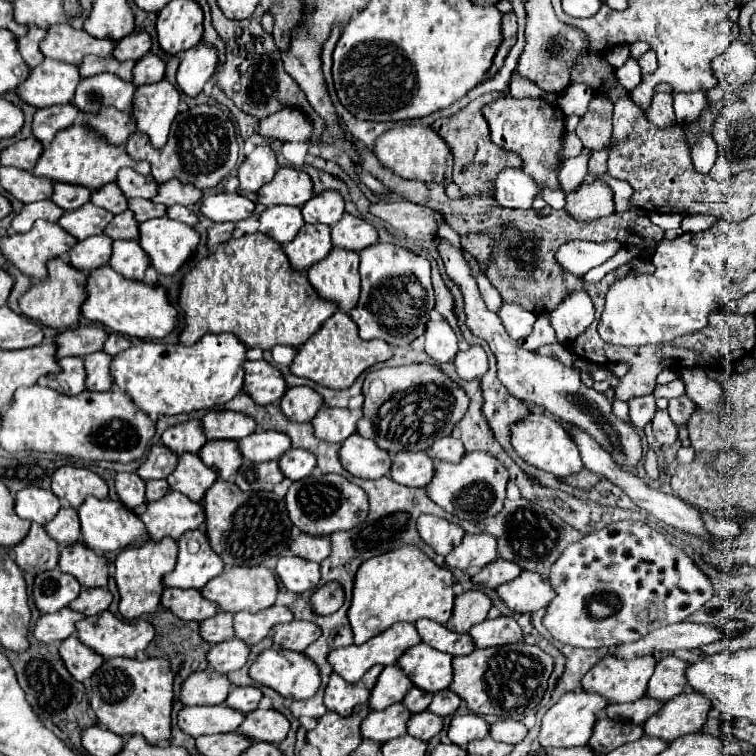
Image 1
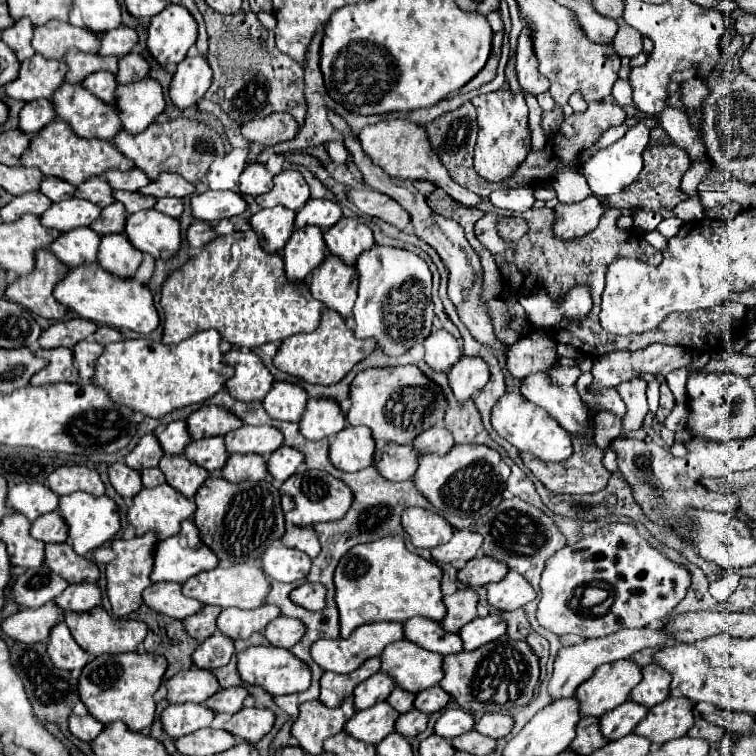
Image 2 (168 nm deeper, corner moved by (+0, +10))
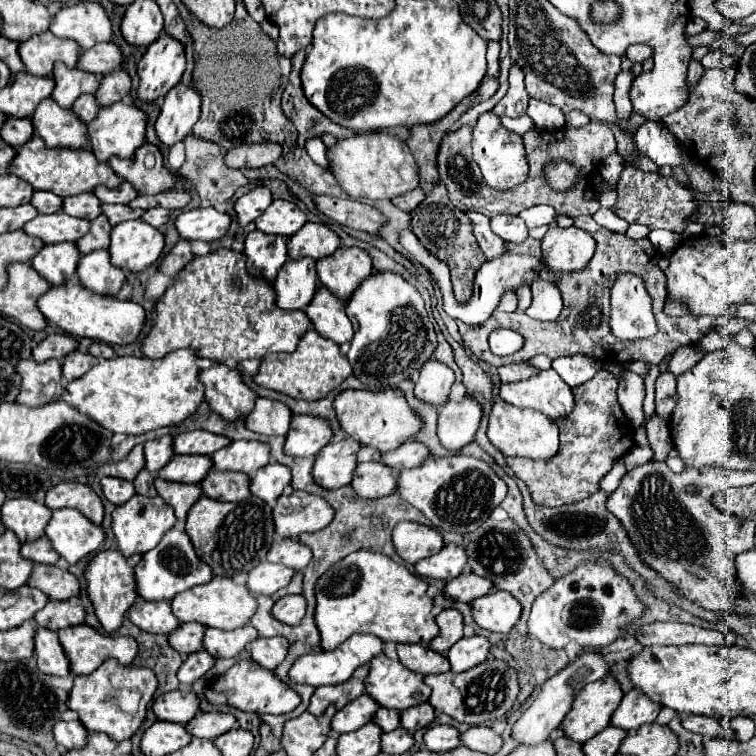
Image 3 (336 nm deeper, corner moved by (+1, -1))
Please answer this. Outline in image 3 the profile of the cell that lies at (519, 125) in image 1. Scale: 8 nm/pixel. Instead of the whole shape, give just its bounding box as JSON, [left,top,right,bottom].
[473,112,529,190]

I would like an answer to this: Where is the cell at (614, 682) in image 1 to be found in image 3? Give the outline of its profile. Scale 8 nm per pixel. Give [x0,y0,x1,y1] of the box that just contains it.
[563,676,623,742]

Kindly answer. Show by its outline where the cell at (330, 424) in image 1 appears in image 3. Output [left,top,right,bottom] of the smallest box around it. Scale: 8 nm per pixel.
[285,414,333,456]

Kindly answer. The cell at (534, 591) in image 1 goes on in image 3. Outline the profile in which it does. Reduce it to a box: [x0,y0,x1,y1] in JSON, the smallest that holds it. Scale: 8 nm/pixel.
[473,592,521,634]

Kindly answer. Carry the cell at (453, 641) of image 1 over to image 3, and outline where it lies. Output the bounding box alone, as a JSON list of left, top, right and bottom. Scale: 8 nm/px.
[397,644,451,674]

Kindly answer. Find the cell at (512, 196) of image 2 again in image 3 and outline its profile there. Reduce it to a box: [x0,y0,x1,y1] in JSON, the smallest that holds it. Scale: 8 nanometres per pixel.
[491,216,527,242]

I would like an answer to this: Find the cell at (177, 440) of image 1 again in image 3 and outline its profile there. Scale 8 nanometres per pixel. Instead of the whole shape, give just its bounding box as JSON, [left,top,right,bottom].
[145,436,175,474]

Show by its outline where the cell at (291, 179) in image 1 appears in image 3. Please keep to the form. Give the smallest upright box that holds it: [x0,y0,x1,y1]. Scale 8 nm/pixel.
[255,200,307,236]

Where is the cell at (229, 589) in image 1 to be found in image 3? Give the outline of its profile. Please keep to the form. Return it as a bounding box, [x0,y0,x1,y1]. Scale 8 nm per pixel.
[171,578,257,630]

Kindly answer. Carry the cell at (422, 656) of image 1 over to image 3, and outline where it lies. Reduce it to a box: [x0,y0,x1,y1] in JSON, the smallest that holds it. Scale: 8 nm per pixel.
[365,654,431,710]

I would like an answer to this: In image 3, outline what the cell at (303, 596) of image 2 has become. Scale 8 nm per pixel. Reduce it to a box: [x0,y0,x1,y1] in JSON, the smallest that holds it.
[273,596,307,624]

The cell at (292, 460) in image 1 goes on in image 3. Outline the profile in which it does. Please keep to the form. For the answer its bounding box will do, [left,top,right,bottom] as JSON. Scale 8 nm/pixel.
[251,462,291,502]

